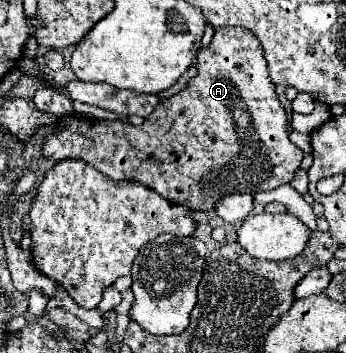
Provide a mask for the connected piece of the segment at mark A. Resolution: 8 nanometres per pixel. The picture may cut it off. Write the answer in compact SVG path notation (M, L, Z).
M243 26L217 28L211 44L197 54L197 76L189 80L183 92L159 102L141 126L131 126L123 120L91 120L79 112L71 112L55 122L53 132L43 140L41 154L49 164L83 160L109 180L141 182L171 204L187 206L193 212L209 212L229 194L255 194L287 184L303 158L303 150L289 140L287 114L277 100L275 84L269 78L261 42Z

